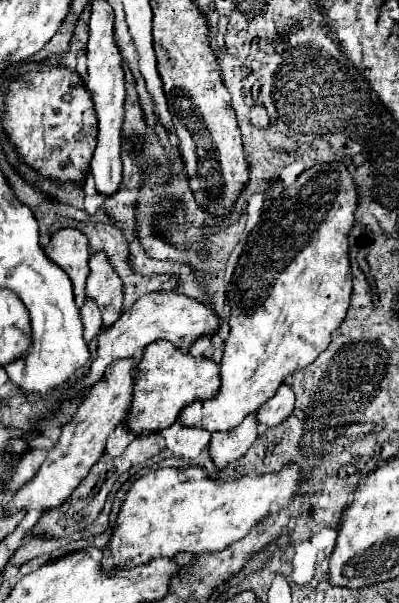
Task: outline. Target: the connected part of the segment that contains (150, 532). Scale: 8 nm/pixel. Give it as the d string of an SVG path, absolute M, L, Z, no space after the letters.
M290 465L280 473L248 475L248 477L238 477L236 481L212 481L206 475L202 475L200 467L150 471L148 475L136 479L134 485L130 487L120 507L116 525L112 529L112 537L104 547L104 557L100 567L104 569L106 575L112 575L118 569L134 569L158 557L172 559L178 553L198 555L198 553L224 551L228 545L242 539L266 515L282 507L288 507L298 491L300 485L298 477L300 477L300 469L296 469L296 465Z

